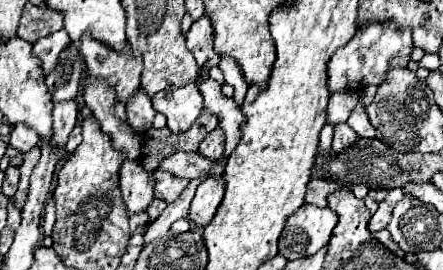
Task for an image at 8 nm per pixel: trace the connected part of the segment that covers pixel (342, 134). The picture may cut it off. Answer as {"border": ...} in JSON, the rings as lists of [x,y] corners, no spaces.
{"border":[[[337,124],[337,126],[335,126],[335,138],[333,138],[333,152],[335,152],[335,154],[341,154],[345,148],[353,146],[357,140],[359,140],[357,134],[355,134],[349,126]]]}

